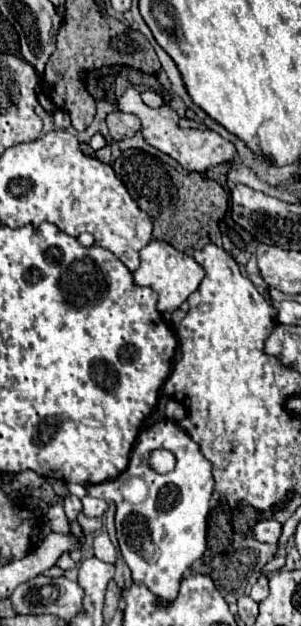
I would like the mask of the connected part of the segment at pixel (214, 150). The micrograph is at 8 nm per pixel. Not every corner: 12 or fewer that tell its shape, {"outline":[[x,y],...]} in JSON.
{"outline":[[127,89],[119,111],[141,119],[151,147],[203,173],[235,157],[213,131],[181,129],[169,105],[151,109]]}

